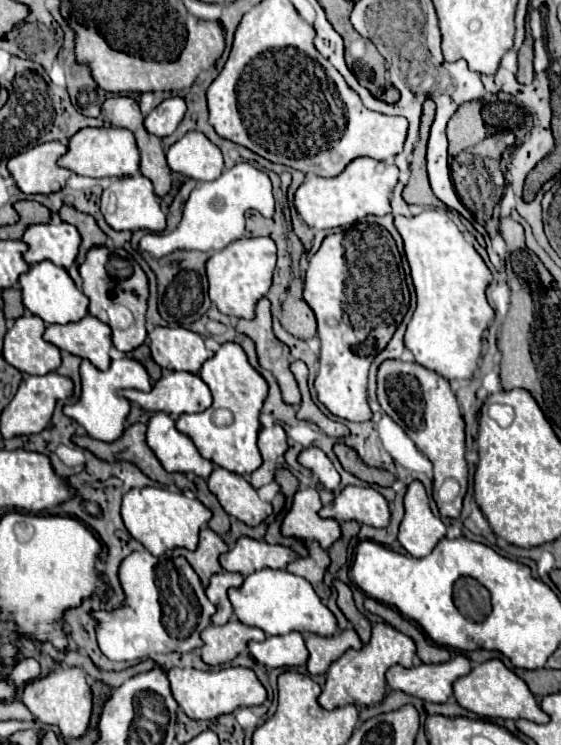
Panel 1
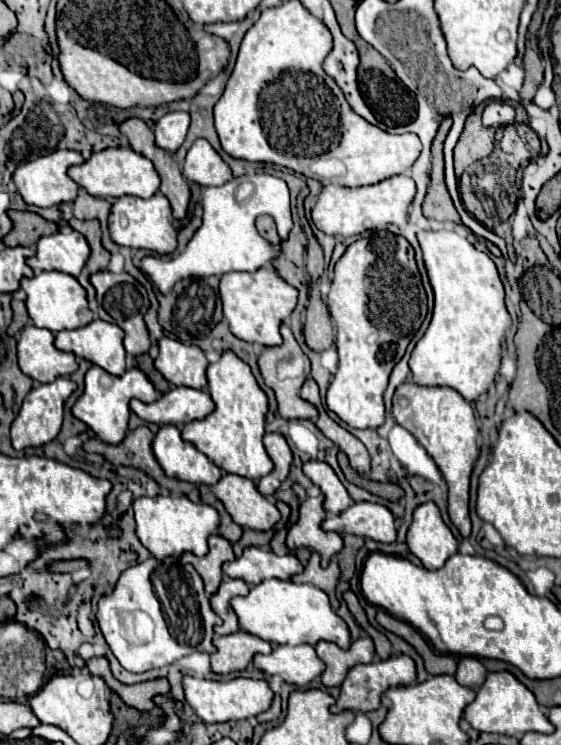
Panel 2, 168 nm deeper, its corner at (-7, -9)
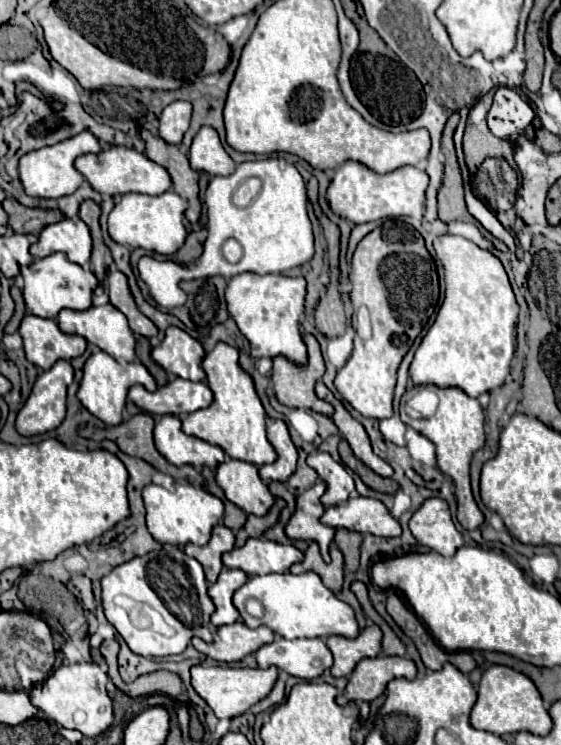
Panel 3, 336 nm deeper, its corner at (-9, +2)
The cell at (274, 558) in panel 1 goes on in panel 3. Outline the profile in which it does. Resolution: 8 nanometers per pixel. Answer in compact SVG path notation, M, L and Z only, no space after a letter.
M250 538L242 548L234 548L222 556L226 568L238 568L248 576L288 572L292 564L302 562L302 552L294 546L278 544L266 538Z

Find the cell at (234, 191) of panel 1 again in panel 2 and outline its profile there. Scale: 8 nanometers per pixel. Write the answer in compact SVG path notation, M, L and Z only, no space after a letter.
M254 173L244 177L254 185L254 195L242 203L236 203L236 187L238 181L228 181L220 187L206 187L202 193L202 225L196 229L194 237L188 241L186 249L178 257L162 257L162 255L146 255L142 259L142 271L158 285L162 293L168 293L176 281L184 277L208 277L208 275L224 275L228 271L256 271L256 267L266 267L278 255L272 245L258 235L254 227L254 219L262 213L272 215L278 227L278 235L286 237L292 229L290 217L290 193L282 179Z

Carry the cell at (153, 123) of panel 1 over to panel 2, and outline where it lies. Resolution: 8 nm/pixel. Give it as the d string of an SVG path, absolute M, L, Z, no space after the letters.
M172 111L166 113L154 127L154 135L156 135L156 145L174 153L186 137L190 125L190 115L184 111Z

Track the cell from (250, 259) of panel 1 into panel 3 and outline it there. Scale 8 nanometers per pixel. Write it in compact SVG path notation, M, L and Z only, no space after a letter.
M246 272L242 276L234 276L234 280L228 282L228 312L236 320L240 332L248 338L252 358L284 356L296 366L304 366L308 362L308 352L300 330L300 316L304 314L304 296L304 278L290 278L282 274L254 276L252 272Z

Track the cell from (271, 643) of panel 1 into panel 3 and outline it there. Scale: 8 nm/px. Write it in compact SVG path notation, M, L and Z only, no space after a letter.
M276 638L256 652L258 668L276 666L290 676L302 680L318 678L332 666L332 652L322 638Z

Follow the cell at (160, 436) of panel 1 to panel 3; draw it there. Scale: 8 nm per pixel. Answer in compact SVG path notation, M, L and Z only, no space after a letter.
M162 416L154 428L154 444L158 452L174 466L210 466L216 468L226 460L220 446L208 444L200 438L182 432L178 416Z

